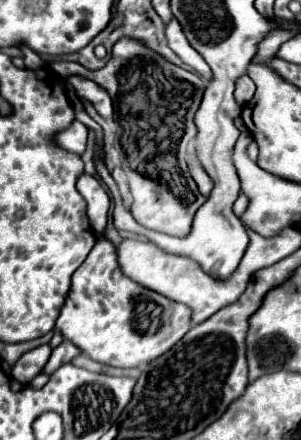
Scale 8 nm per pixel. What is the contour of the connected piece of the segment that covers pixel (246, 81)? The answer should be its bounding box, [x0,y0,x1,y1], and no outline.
[234,75,256,106]

